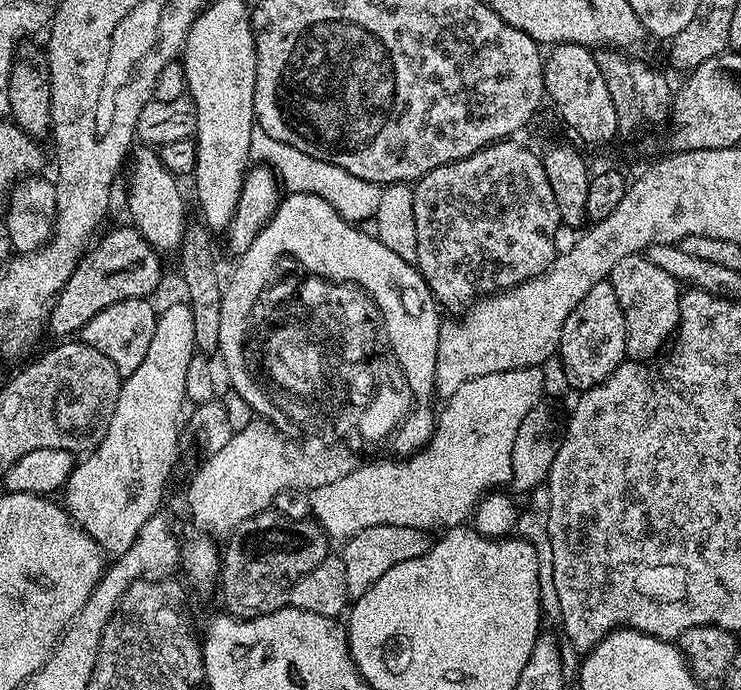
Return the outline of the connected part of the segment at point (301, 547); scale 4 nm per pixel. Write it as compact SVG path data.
M275 510L246 518L232 529L227 540L228 545L222 548L218 592L220 588L224 595L227 615L242 620L285 607L292 583L330 555L330 537L315 519L295 520Z

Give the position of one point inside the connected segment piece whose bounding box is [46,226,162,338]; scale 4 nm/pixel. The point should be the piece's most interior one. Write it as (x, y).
(122, 266)

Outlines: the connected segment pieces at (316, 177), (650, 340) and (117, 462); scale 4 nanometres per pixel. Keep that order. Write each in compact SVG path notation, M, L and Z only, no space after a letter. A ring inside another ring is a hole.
M259 126L253 127L252 130L250 157L275 173L285 193L314 194L330 202L330 206L334 206L334 210L349 224L363 225L365 223L363 220L371 221L378 214L378 205L382 199L381 185L366 182L366 178L354 178L354 174L342 170L342 166L334 166L310 154L302 154L302 150L294 150L294 146L270 138L270 134L263 132Z
M637 254L635 256L627 256L626 258L622 258L619 262L614 266L614 270L612 271L612 275L610 277L610 282L614 286L614 294L618 294L618 306L622 306L622 314L626 318L626 346L628 347L628 356L632 358L652 358L656 351L659 350L660 347L667 345L669 343L670 337L675 333L676 329L680 327L680 297L682 295L681 285L678 283L675 275L671 271L668 272L664 268L659 268L658 265L655 264L652 260L647 260L647 255Z
M187 302L180 304L172 304L165 312L161 311L156 318L154 326L154 339L150 341L150 350L146 350L146 358L142 358L142 366L138 366L138 370L134 370L134 374L123 377L120 393L118 394L118 402L114 406L114 414L112 419L108 421L108 429L102 438L102 442L93 448L91 452L83 457L84 460L75 465L68 479L68 483L62 489L63 507L68 509L68 515L79 524L82 530L86 530L86 534L90 534L90 538L94 538L104 549L109 557L115 558L126 554L126 550L130 550L130 546L134 546L134 538L138 538L138 530L142 530L142 526L146 526L146 522L150 522L150 518L157 515L161 511L160 499L164 496L164 487L168 484L168 479L172 476L172 467L176 464L176 455L180 452L180 415L186 407L186 372L190 367L193 356L197 355L196 339L194 338L194 314L190 310Z

